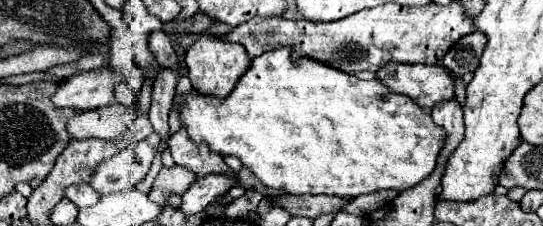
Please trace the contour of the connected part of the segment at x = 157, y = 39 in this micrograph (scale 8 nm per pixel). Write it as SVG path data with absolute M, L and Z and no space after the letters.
M152 31L148 35L148 45L160 67L176 67L178 59L174 53L174 47L164 31Z

